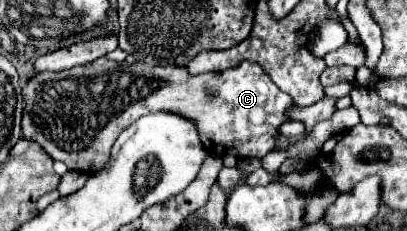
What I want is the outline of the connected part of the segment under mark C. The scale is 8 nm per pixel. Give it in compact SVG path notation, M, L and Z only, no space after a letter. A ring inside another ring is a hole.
M100 57L88 65L64 69L60 73L38 73L24 83L22 95L26 109L22 115L22 137L36 141L52 159L64 161L70 171L92 173L98 171L110 159L110 147L116 137L142 115L156 111L180 113L198 125L200 139L208 153L234 155L236 159L262 159L270 151L276 151L276 135L282 123L288 123L288 109L292 97L280 91L264 69L256 63L240 63L240 67L222 73L188 75L186 67L154 67L148 63L118 63Z

